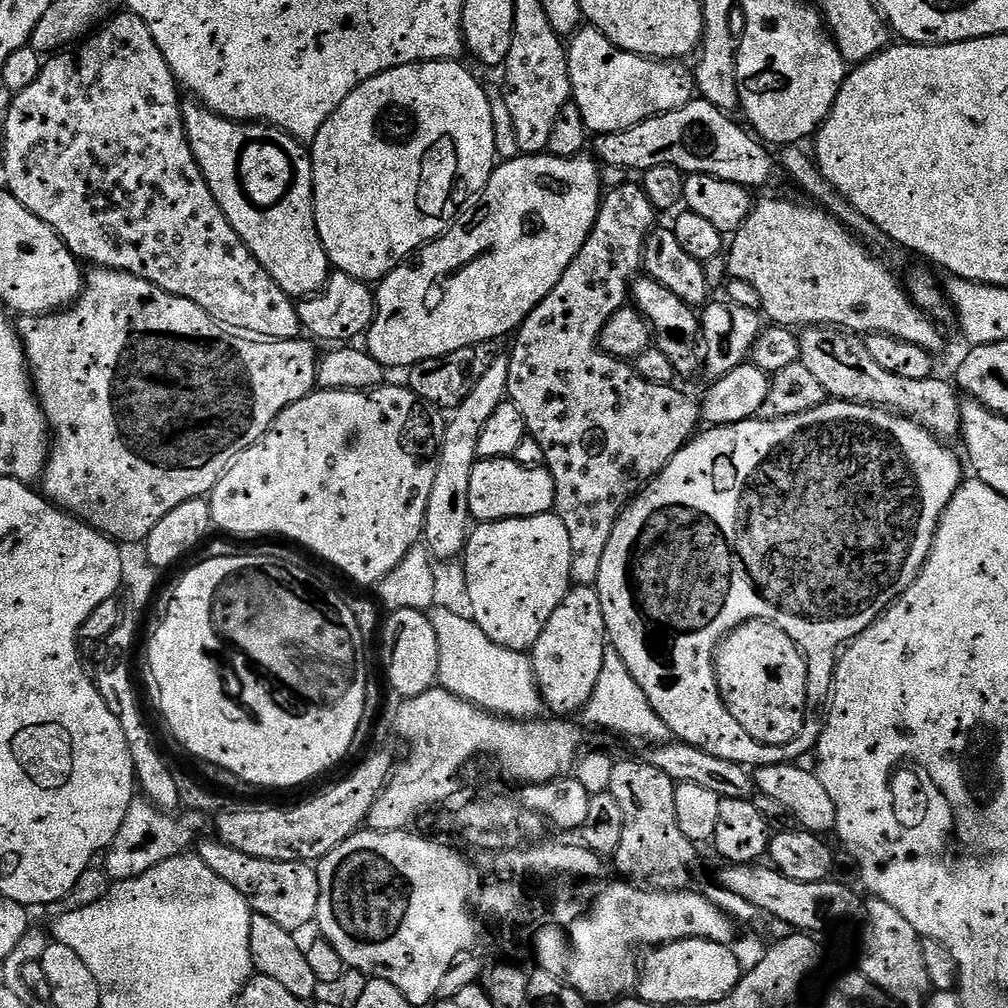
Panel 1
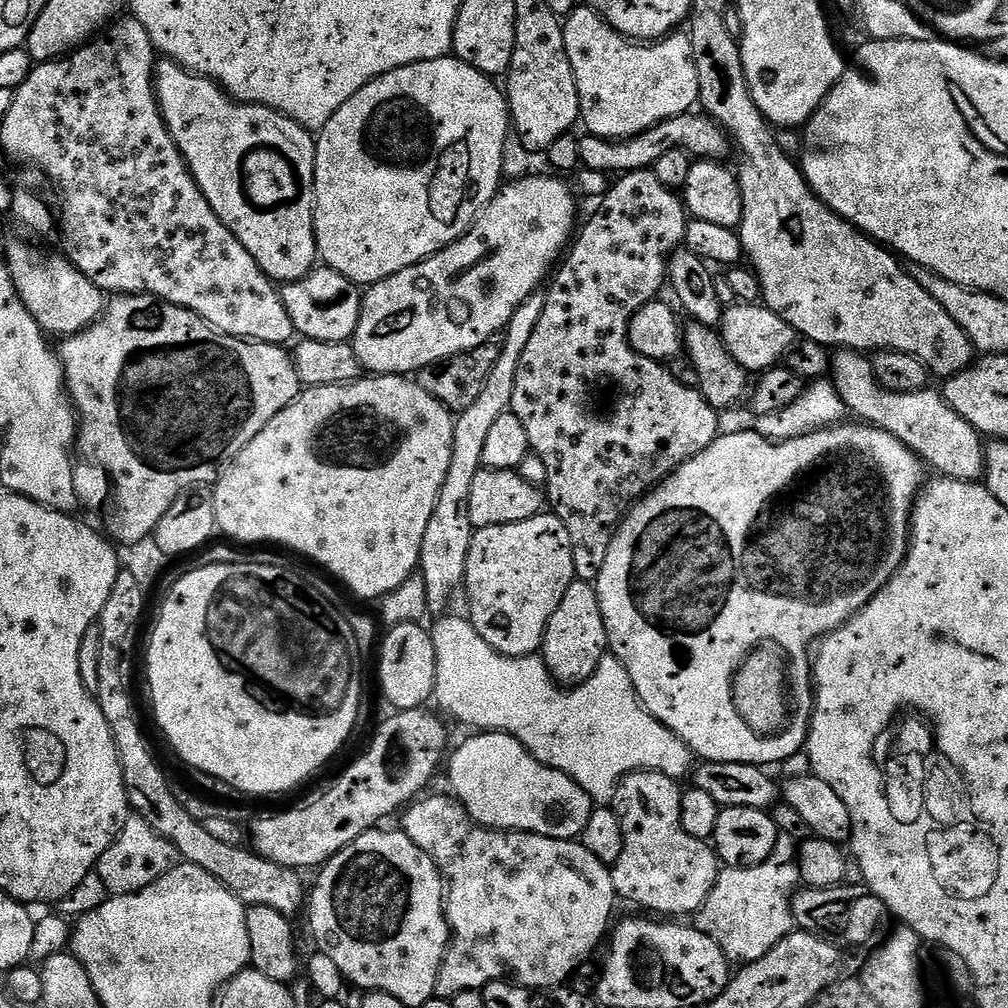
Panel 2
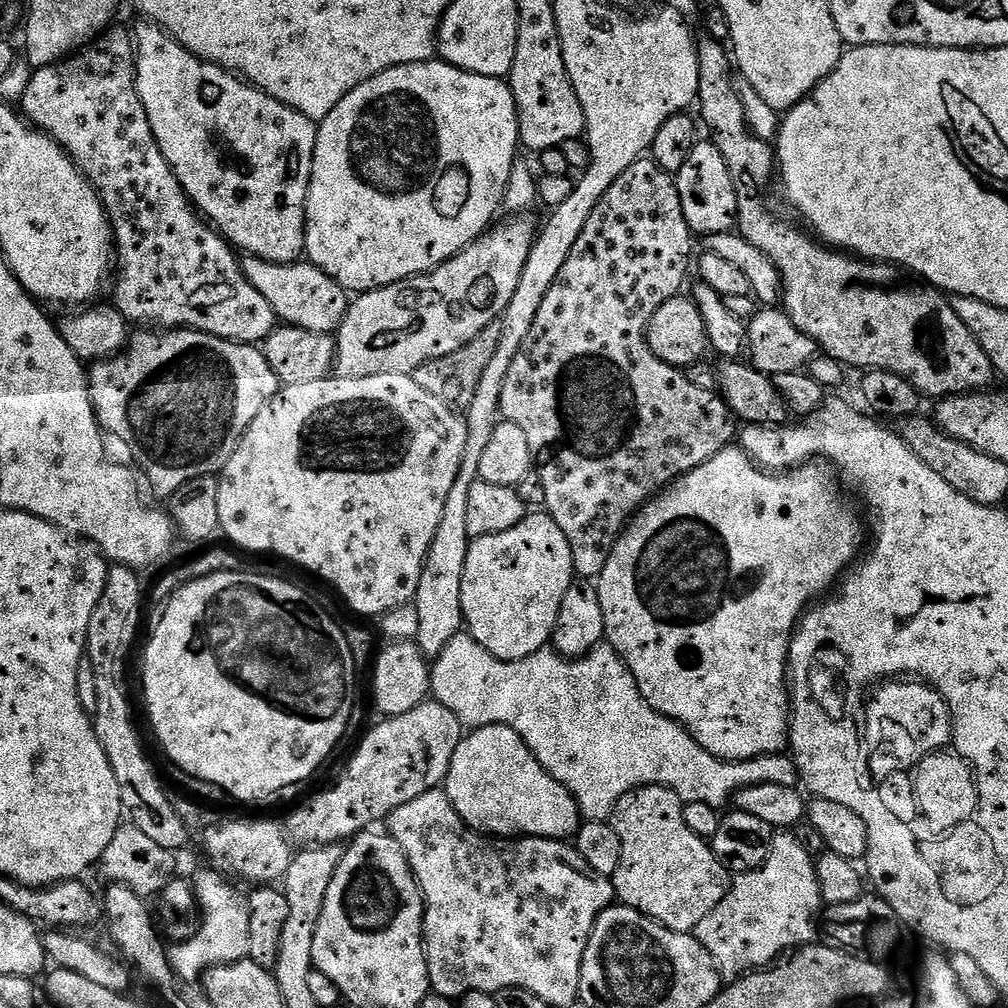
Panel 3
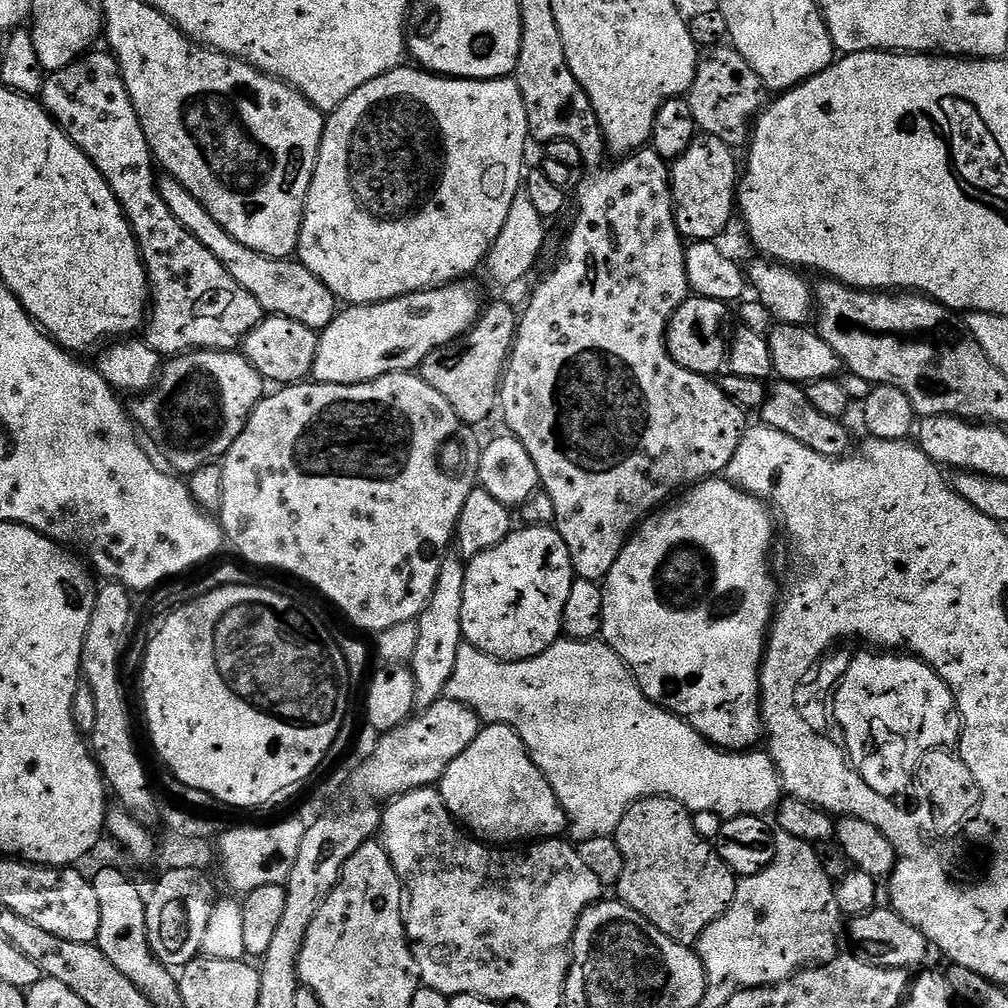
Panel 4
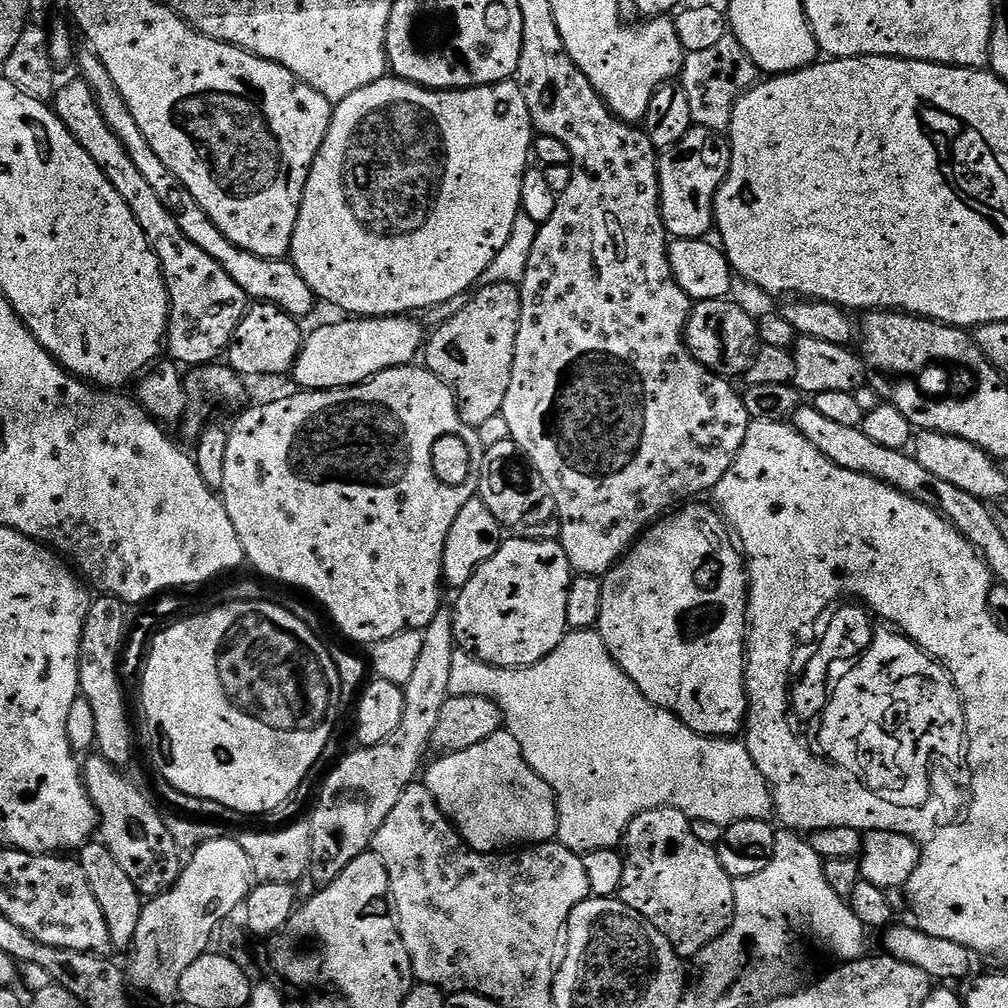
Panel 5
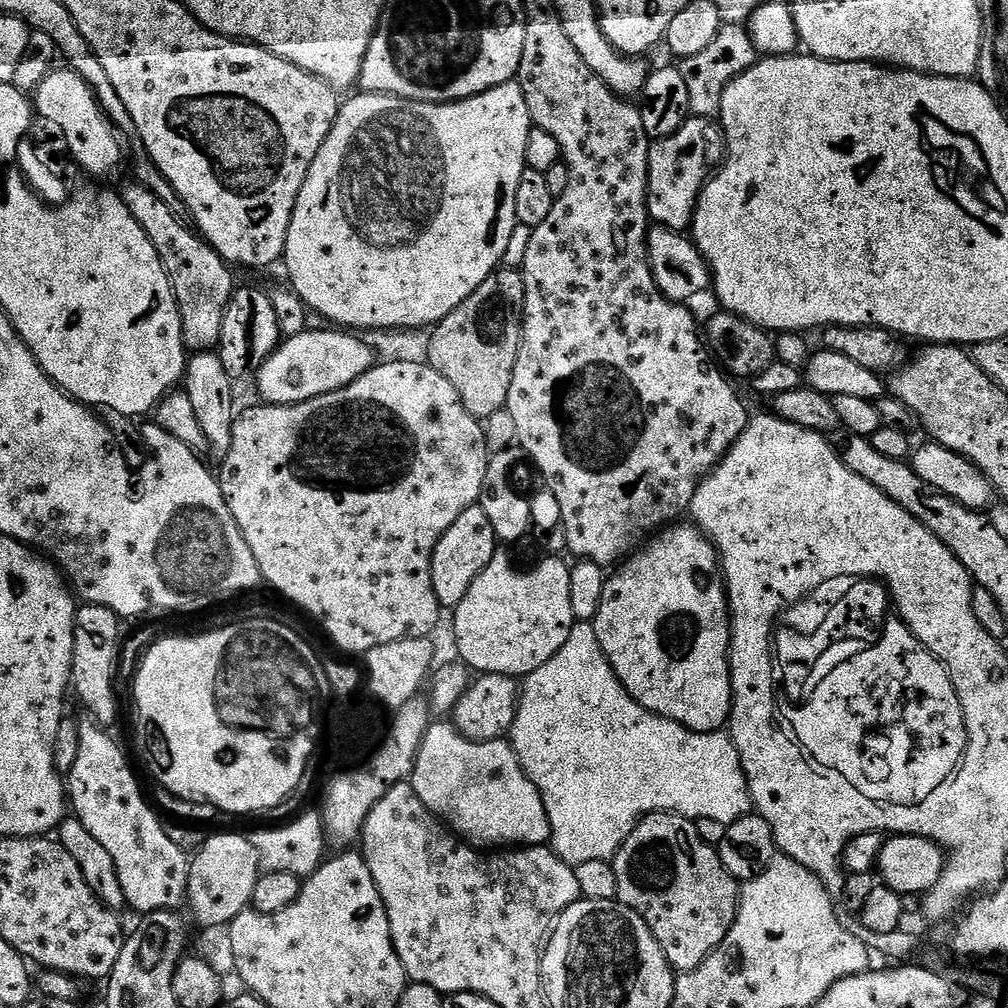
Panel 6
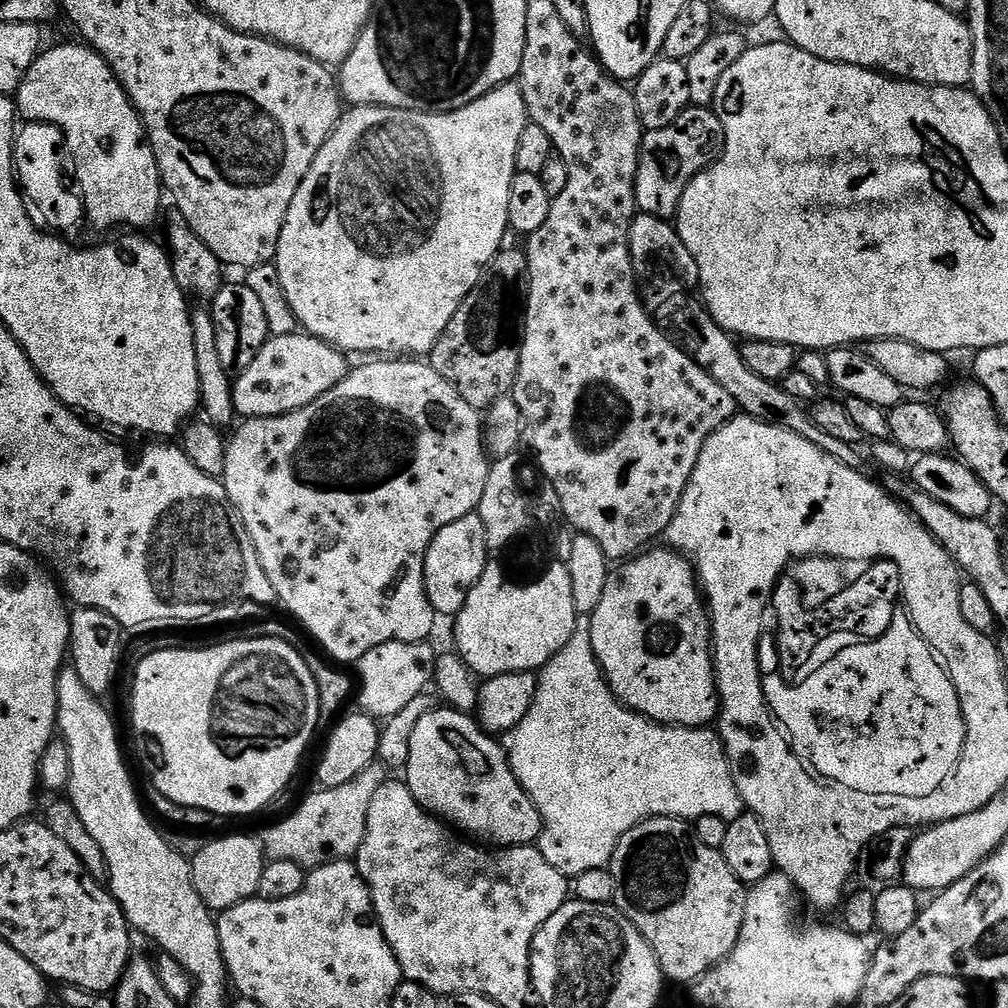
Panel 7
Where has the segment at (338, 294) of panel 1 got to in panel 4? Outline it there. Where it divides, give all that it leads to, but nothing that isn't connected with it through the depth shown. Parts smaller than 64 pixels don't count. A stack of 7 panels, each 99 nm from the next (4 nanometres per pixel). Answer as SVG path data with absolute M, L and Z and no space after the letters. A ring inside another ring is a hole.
M161 175L157 179L156 188L160 191L162 202L166 202L166 210L170 210L170 214L174 214L174 218L178 218L178 222L182 222L182 226L186 226L186 230L194 234L194 238L198 238L198 242L202 242L202 246L206 246L206 250L218 258L218 262L222 262L222 266L226 266L226 274L230 274L230 278L234 278L242 290L258 298L265 313L294 318L294 322L310 326L317 334L330 326L338 311L337 298L330 290L326 290L318 278L314 278L314 274L310 274L310 270L306 270L299 259L270 258L258 254L258 250L250 250L250 246L242 246L238 238L226 234L226 230L214 222L211 214L198 203L194 194L190 194L190 190L186 190L186 186L182 186L182 182L170 175Z

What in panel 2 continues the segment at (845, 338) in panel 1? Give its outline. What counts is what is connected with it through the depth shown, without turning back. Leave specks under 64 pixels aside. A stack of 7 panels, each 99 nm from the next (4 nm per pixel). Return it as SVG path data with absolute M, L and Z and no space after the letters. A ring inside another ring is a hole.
M840 350L830 360L830 380L849 413L857 421L870 424L886 434L894 434L912 453L941 477L967 484L984 479L985 441L980 433L946 402L939 391L891 392L882 387L872 372L867 355Z

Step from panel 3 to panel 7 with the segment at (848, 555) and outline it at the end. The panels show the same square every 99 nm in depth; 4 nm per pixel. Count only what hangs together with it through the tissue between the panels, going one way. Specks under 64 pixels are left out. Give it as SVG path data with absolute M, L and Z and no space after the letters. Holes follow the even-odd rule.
M667 546L655 548L641 551L609 571L606 590L602 590L602 602L598 602L598 610L594 610L590 617L590 642L604 678L621 704L658 724L706 728L720 714L708 606L692 561Z

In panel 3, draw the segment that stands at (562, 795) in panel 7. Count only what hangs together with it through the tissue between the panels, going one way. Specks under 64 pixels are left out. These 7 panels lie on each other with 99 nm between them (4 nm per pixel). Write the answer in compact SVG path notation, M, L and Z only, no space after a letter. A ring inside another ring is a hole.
M461 634L450 638L450 642L446 642L446 646L440 651L440 655L435 657L434 663L430 668L430 692L436 703L446 706L446 710L450 710L450 714L457 716L465 729L475 730L477 728L485 728L491 724L510 726L510 730L517 732L520 736L520 741L532 751L536 761L555 780L562 782L562 786L566 786L566 790L570 790L570 794L578 802L581 817L585 821L607 821L611 817L614 806L625 794L632 792L635 788L645 788L646 786L669 788L670 790L674 790L674 794L678 794L678 798L683 800L685 804L689 804L690 802L706 802L711 808L720 810L723 809L722 806L727 800L729 803L736 793L741 792L743 788L758 786L759 784L773 784L774 786L790 786L791 788L795 788L800 784L800 772L796 769L796 763L792 761L791 755L777 754L774 756L760 756L756 760L731 761L719 760L718 758L714 758L714 754L702 750L702 746L698 746L698 742L692 738L679 722L666 718L660 712L654 711L645 702L638 690L638 682L634 678L634 674L630 674L630 670L624 664L624 660L610 646L594 648L591 652L587 652L586 655L572 659L565 658L551 647L547 647L538 649L534 654L527 656L525 660L499 660L491 656L475 638L467 634Z

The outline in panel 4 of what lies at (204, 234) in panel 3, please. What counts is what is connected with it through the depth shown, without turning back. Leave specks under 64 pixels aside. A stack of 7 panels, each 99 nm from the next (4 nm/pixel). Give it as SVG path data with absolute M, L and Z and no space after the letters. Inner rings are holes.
M89 51L62 70L47 73L38 99L56 125L92 159L94 166L98 166L102 178L106 178L110 190L114 190L114 198L118 198L130 222L140 247L140 256L144 259L144 269L148 271L150 289L150 311L142 328L142 339L162 358L198 348L239 349L246 334L250 334L250 330L254 330L254 326L264 319L265 310L258 298L242 290L242 286L226 274L226 266L222 266L222 262L218 262L218 258L214 258L214 254L210 254L210 250L206 250L206 246L202 246L202 242L198 242L198 238L194 238L194 234L190 234L186 226L170 214L170 210L166 210L166 202L162 202L160 191L156 188L158 168L146 142L146 134L138 122L138 114L130 102L120 64L111 51L96 51Z

